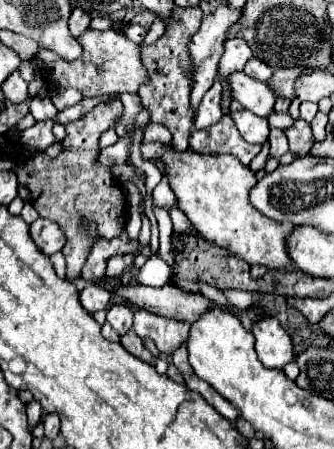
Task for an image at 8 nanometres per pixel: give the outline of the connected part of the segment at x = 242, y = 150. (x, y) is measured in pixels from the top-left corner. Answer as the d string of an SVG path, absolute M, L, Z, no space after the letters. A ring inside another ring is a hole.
M223 115L219 119L219 123L215 123L213 127L207 127L201 131L195 129L191 133L189 145L193 151L197 151L201 155L231 153L243 165L249 165L251 159L261 151L261 145L253 145L253 143L247 143L245 139L241 139L241 135L229 115Z

